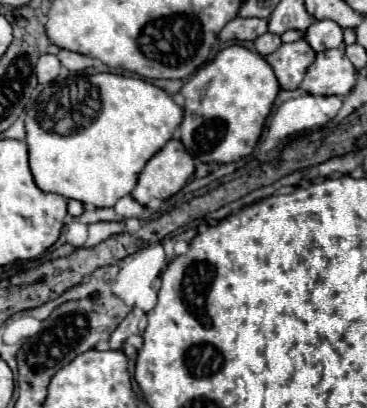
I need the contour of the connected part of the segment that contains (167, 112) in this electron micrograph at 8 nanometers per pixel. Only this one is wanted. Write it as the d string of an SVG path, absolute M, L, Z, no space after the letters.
M76 73L64 81L48 85L26 113L26 143L34 183L46 193L58 193L94 207L114 207L114 203L132 193L146 161L176 135L182 121L182 107L172 97L140 79L112 73L84 75Z

